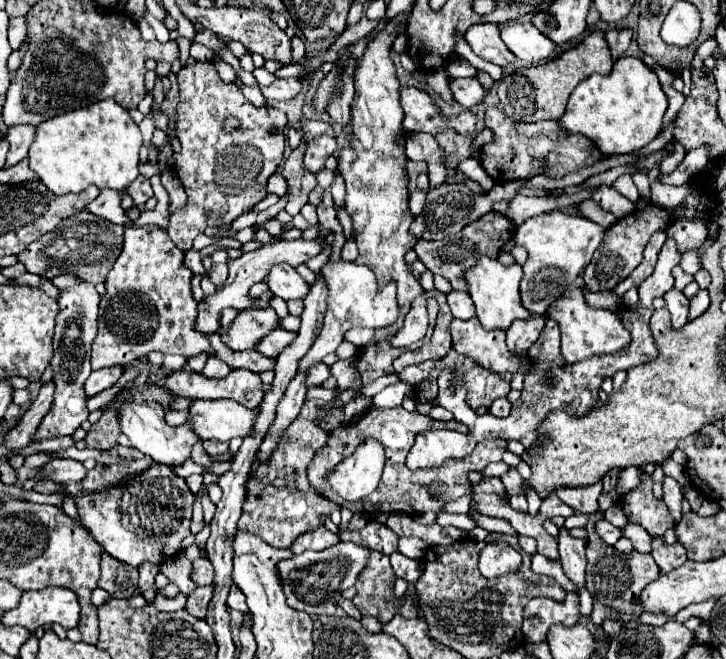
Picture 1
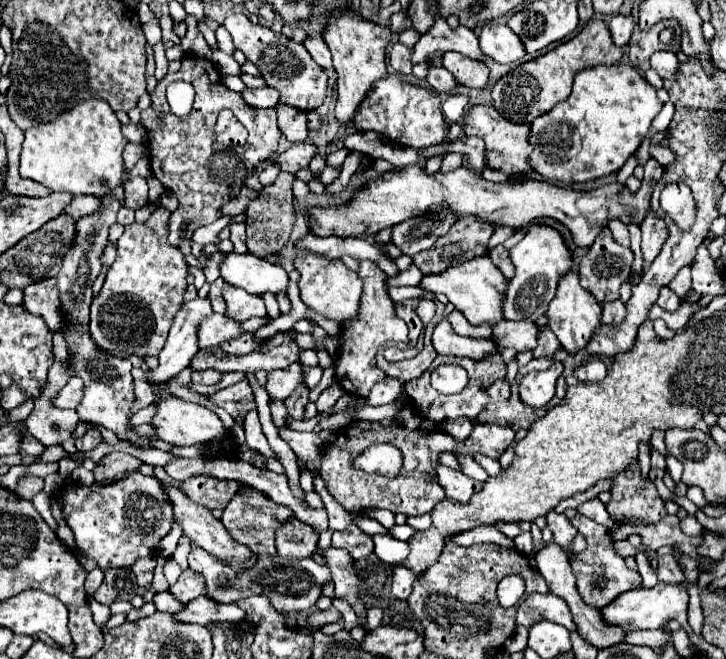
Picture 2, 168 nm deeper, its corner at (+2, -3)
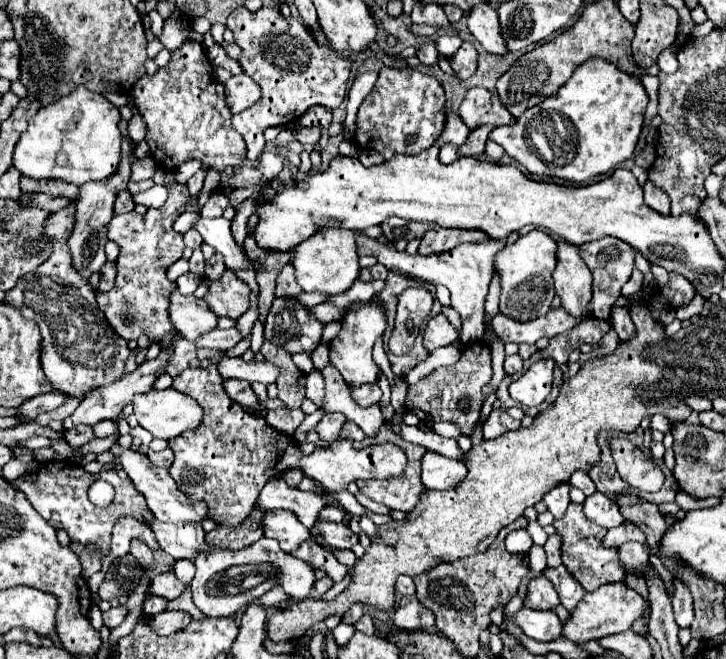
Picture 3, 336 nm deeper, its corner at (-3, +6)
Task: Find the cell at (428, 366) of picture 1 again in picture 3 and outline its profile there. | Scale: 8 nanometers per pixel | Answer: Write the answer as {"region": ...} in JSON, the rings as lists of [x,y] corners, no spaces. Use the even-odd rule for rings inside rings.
{"region":[[[363,384],[351,390],[351,396],[359,406],[371,406],[381,400],[381,388],[377,384]]]}

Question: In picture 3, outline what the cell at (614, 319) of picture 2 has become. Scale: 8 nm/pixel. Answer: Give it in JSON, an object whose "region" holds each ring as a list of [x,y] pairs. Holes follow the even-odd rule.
{"region":[[[615,306],[611,310],[611,324],[613,324],[613,330],[619,334],[619,340],[627,340],[633,336],[633,320],[629,316],[629,308],[625,306]]]}

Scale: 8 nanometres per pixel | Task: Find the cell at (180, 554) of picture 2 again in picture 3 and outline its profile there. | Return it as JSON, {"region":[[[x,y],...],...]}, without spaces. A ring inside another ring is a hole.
{"region":[[[180,559],[175,563],[174,572],[181,582],[189,585],[195,576],[196,567],[189,559]]]}

